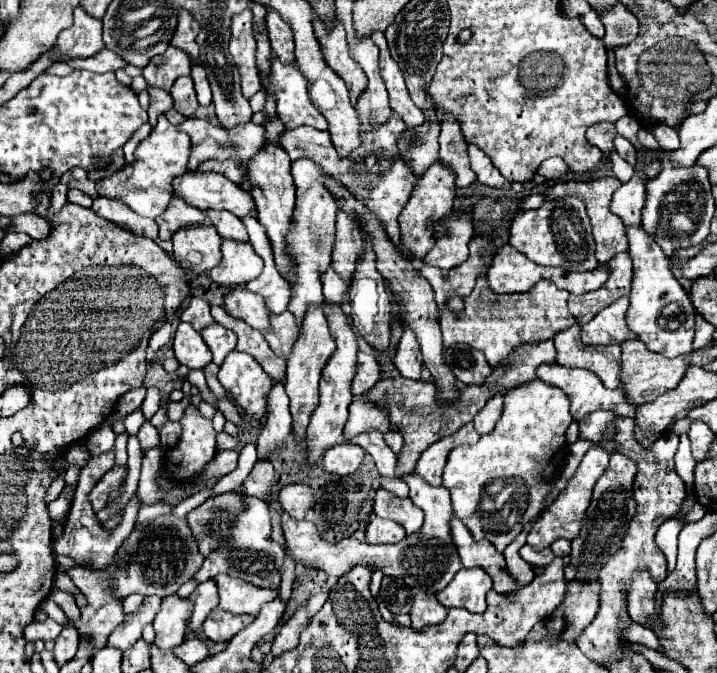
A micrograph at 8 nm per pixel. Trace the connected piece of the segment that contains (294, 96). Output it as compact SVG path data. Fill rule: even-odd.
M274 58L272 74L264 88L276 96L278 118L288 130L304 124L318 130L328 128L322 114L314 108L314 104L308 98L308 82L304 76L300 76L296 62L286 66L278 58Z

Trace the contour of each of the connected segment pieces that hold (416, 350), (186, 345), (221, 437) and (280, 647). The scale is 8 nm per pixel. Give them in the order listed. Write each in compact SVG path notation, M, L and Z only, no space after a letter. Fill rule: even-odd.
M404 330L398 346L396 346L396 354L394 354L394 366L396 370L410 380L420 380L420 372L422 372L422 362L420 362L420 346L416 336L412 334L412 330Z
M180 322L180 326L176 328L174 334L174 356L180 364L192 368L202 370L206 364L212 362L212 352L208 350L206 342L202 340L200 332L196 332L190 324Z
M222 431L216 436L217 451L220 452L222 450L234 449L238 444L238 441L238 437L232 437L229 434L226 434L226 432Z
M302 606L298 608L286 622L284 626L278 630L276 634L276 640L274 640L274 646L272 646L272 654L274 656L280 656L282 652L288 652L288 650L294 650L300 642L300 634L302 630L310 624L312 616L308 614L308 608Z

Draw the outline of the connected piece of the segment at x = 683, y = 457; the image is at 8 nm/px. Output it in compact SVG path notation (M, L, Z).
M682 434L680 446L676 452L676 472L680 474L688 490L692 490L694 486L694 466L696 466L696 460L692 458L692 452L690 452L690 440L686 438L686 434Z

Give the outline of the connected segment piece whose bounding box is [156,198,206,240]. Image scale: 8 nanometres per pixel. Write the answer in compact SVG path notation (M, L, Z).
M172 198L170 206L166 208L164 214L156 218L158 228L160 228L160 240L170 240L180 226L200 226L206 224L206 216L202 210L188 206L182 198Z

